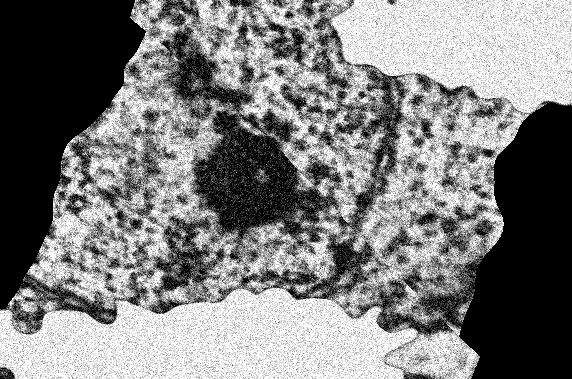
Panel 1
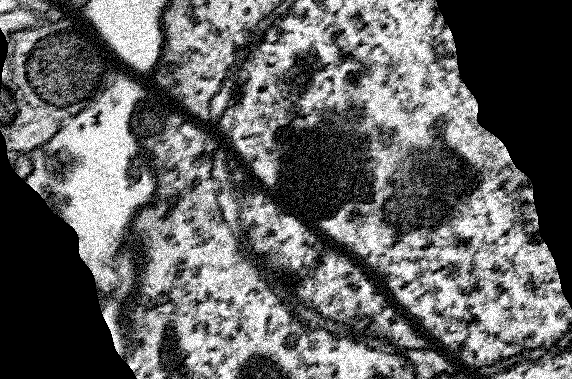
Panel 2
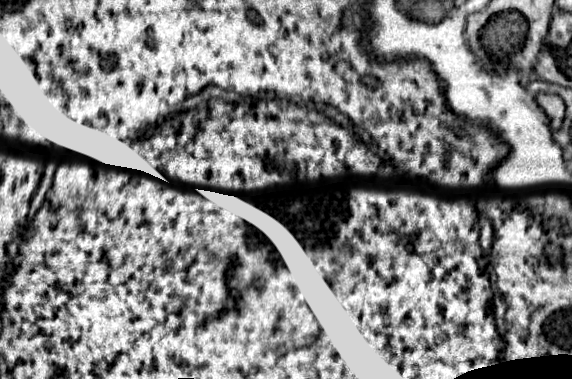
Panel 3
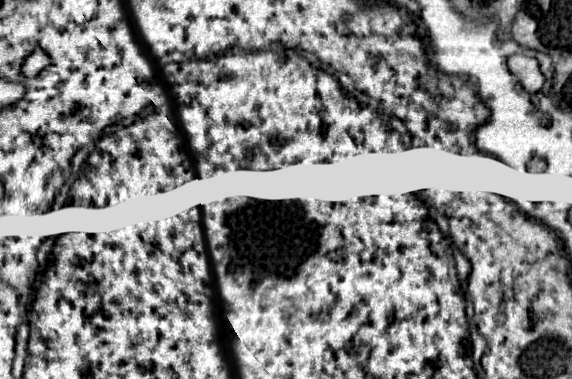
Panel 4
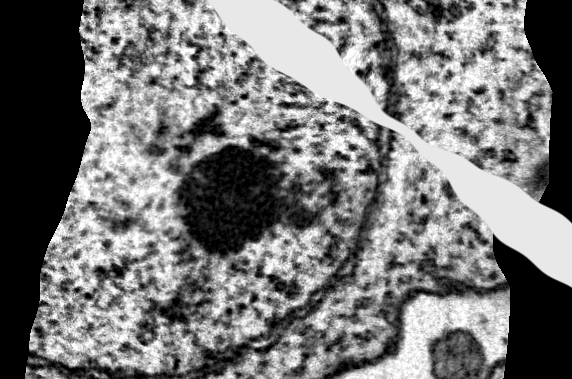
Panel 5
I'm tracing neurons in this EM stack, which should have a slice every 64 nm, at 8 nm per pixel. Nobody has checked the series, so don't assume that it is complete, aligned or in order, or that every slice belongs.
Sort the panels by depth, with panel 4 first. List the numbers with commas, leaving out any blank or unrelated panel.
4, 3, 5, 1, 2

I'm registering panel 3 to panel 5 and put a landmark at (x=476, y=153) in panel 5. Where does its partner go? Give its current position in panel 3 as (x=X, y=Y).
(x=246, y=13)

